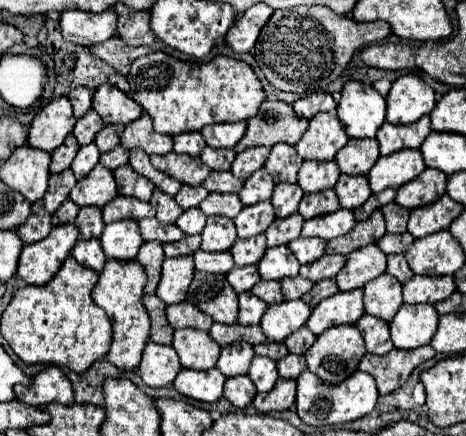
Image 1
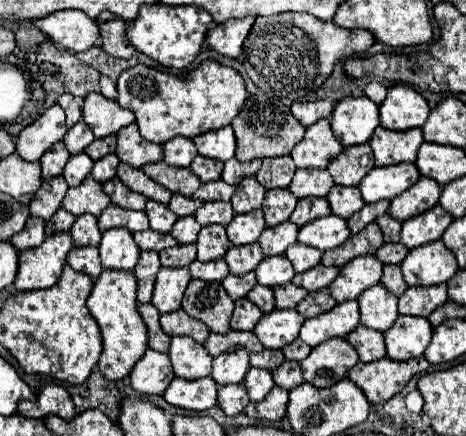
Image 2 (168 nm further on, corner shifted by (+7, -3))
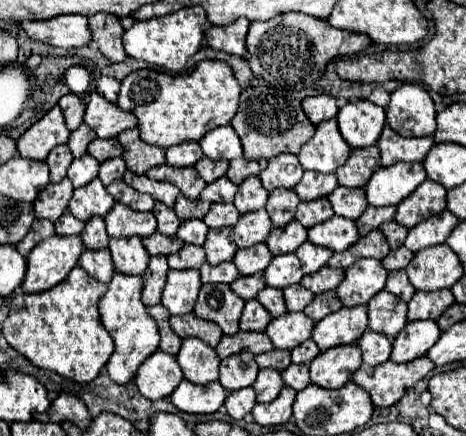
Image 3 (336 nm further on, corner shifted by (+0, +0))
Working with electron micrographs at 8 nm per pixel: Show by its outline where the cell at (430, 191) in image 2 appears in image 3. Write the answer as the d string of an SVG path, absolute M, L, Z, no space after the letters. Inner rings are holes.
M426 179L412 197L406 197L396 211L396 221L406 229L412 229L420 221L438 215L446 209L446 189L440 183Z

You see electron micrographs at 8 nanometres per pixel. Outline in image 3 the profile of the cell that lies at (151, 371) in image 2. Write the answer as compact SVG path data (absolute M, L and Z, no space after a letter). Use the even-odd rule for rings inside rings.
M162 351L150 355L136 373L136 385L140 393L150 401L168 397L180 385L182 379L184 375L176 357L166 355Z

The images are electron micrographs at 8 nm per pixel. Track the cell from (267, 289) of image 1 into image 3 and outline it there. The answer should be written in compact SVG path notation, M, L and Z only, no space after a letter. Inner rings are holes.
M264 287L258 297L256 297L268 311L272 317L280 317L286 313L286 305L284 305L284 295L280 289L274 287Z

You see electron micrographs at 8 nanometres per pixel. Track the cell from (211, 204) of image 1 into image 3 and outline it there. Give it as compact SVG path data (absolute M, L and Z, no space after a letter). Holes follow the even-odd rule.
M216 203L210 207L208 215L204 217L204 223L208 227L234 227L240 213L236 211L234 203Z

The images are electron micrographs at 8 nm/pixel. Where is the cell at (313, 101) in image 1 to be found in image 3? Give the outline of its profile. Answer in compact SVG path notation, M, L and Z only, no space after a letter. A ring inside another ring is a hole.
M316 95L316 97L306 97L302 101L302 109L308 115L308 119L318 125L324 119L332 119L338 113L336 99L330 95Z

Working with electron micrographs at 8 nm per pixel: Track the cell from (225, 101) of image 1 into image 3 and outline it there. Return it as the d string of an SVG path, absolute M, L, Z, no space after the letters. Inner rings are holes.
M200 61L192 73L170 75L154 69L140 69L122 81L116 105L138 119L140 139L160 149L184 141L200 141L208 131L228 125L238 111L240 85L224 61Z

